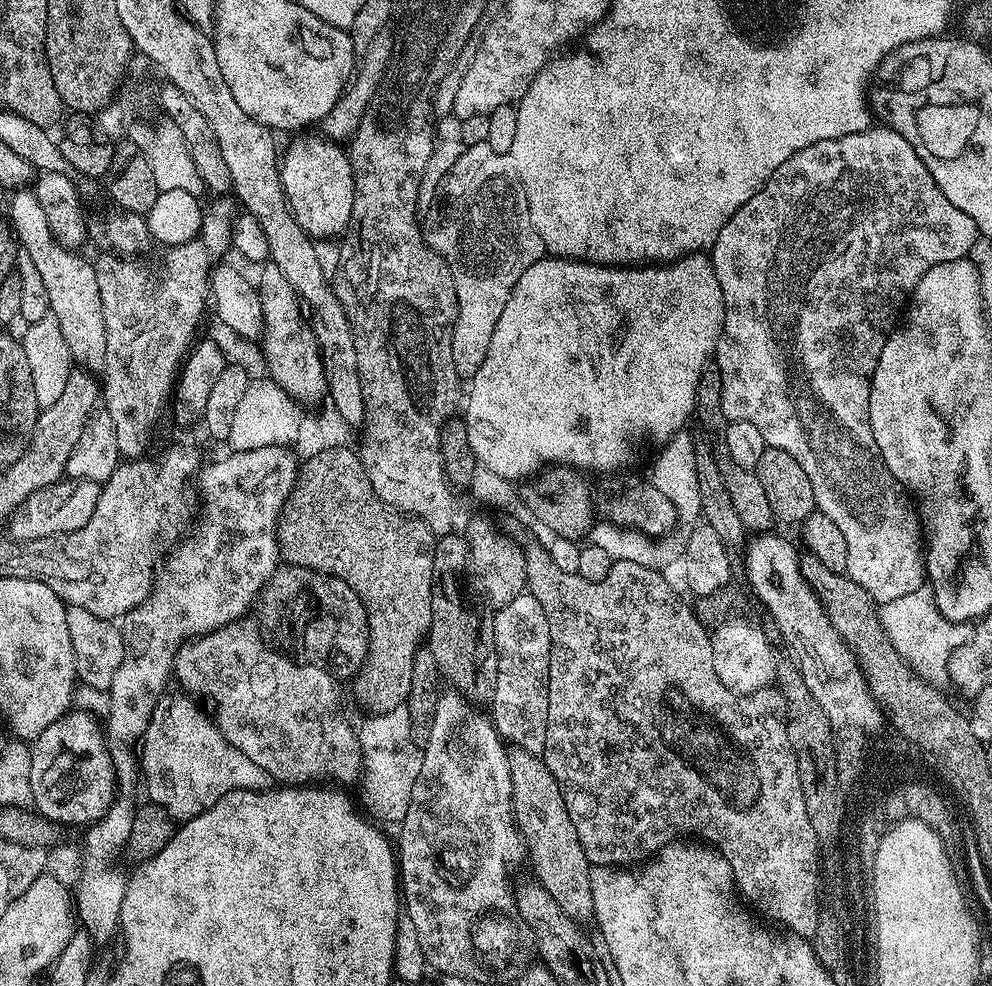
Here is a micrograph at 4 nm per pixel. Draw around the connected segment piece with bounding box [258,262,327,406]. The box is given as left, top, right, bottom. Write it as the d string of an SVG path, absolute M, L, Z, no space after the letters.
M271 262L265 263L261 268L264 269L260 272L258 287L264 315L262 345L264 344L264 360L268 363L267 375L275 384L282 386L282 390L286 390L286 394L293 400L310 406L312 388L322 388L322 382L327 382L313 325L310 320L308 324L307 318L304 317L306 308L301 296L292 288L282 270Z

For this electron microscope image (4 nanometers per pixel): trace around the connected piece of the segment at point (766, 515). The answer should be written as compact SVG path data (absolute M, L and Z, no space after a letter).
M710 362L702 370L702 378L698 382L696 391L696 411L694 420L700 423L700 428L705 432L712 443L712 458L717 463L718 474L726 484L726 491L730 496L730 506L734 506L735 513L742 520L742 526L749 533L764 534L774 524L774 517L770 510L770 501L766 499L766 490L762 490L762 482L758 482L755 471L746 466L738 466L734 458L730 458L730 450L726 450L726 434L730 421L722 410L722 378L715 362Z

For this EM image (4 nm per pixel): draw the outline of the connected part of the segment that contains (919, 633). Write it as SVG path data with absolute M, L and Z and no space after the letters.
M925 586L914 590L914 594L902 594L894 602L879 605L878 615L892 643L892 648L909 664L921 680L939 685L948 680L948 658L953 649L965 639L966 632L957 621L948 620L942 613L934 598L931 587Z

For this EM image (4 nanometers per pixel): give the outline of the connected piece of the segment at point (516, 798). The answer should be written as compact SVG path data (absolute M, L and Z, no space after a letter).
M513 747L508 753L510 782L512 783L512 813L516 815L516 827L526 849L526 860L532 863L535 883L544 887L546 894L566 910L571 920L591 921L594 916L594 894L590 890L588 877L589 863L578 842L578 830L570 822L562 790L544 765L543 759L535 752Z

